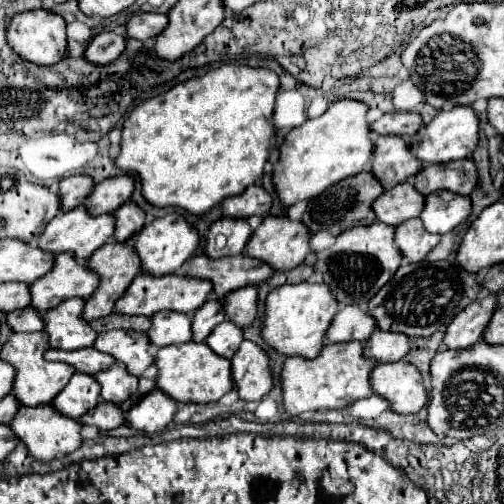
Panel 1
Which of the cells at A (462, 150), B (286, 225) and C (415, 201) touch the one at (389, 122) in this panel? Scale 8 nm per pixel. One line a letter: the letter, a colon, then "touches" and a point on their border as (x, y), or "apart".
A: touches (417, 132)
B: apart
C: apart

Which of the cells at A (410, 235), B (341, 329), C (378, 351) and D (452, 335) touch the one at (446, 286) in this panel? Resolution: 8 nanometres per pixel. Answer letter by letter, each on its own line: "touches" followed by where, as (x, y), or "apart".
A: touches (414, 261)
B: touches (372, 316)
C: touches (394, 331)
D: touches (452, 319)

